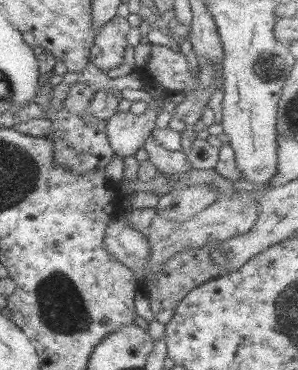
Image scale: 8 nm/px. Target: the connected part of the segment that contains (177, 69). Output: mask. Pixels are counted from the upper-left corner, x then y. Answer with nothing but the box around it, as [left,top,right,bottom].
[146,44,198,91]

